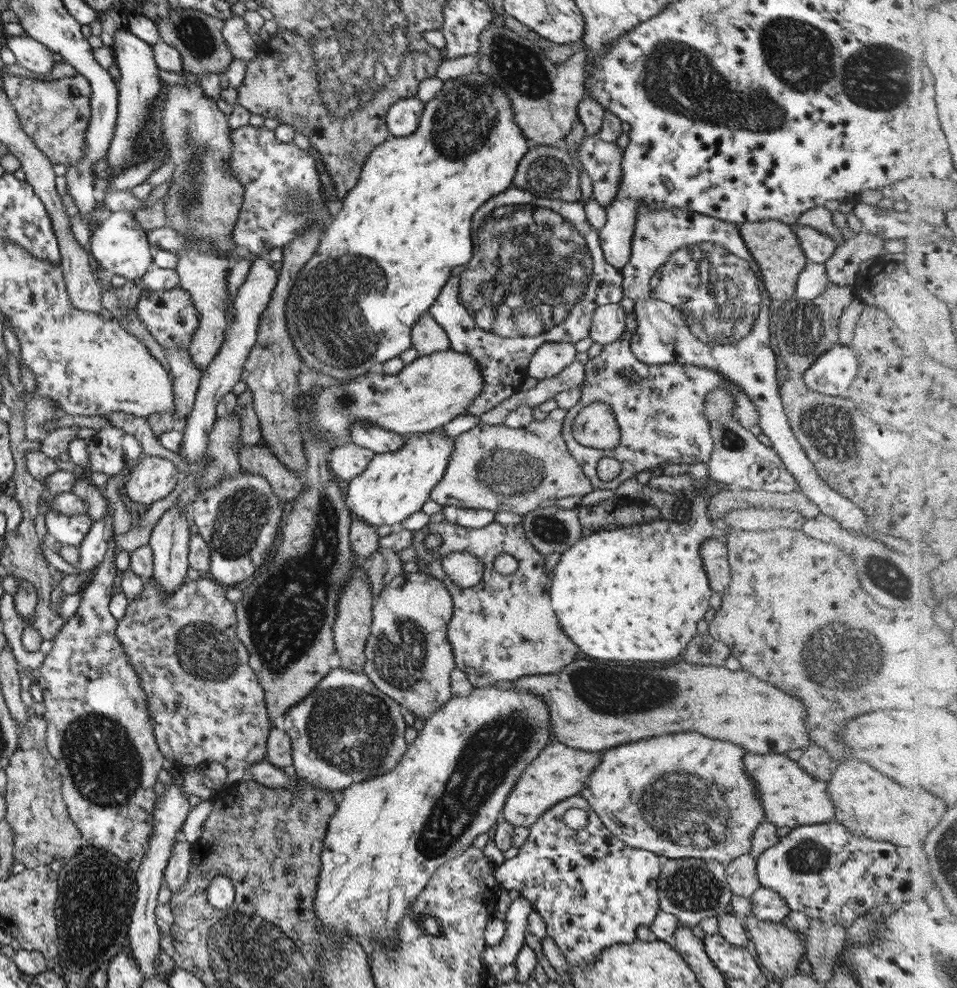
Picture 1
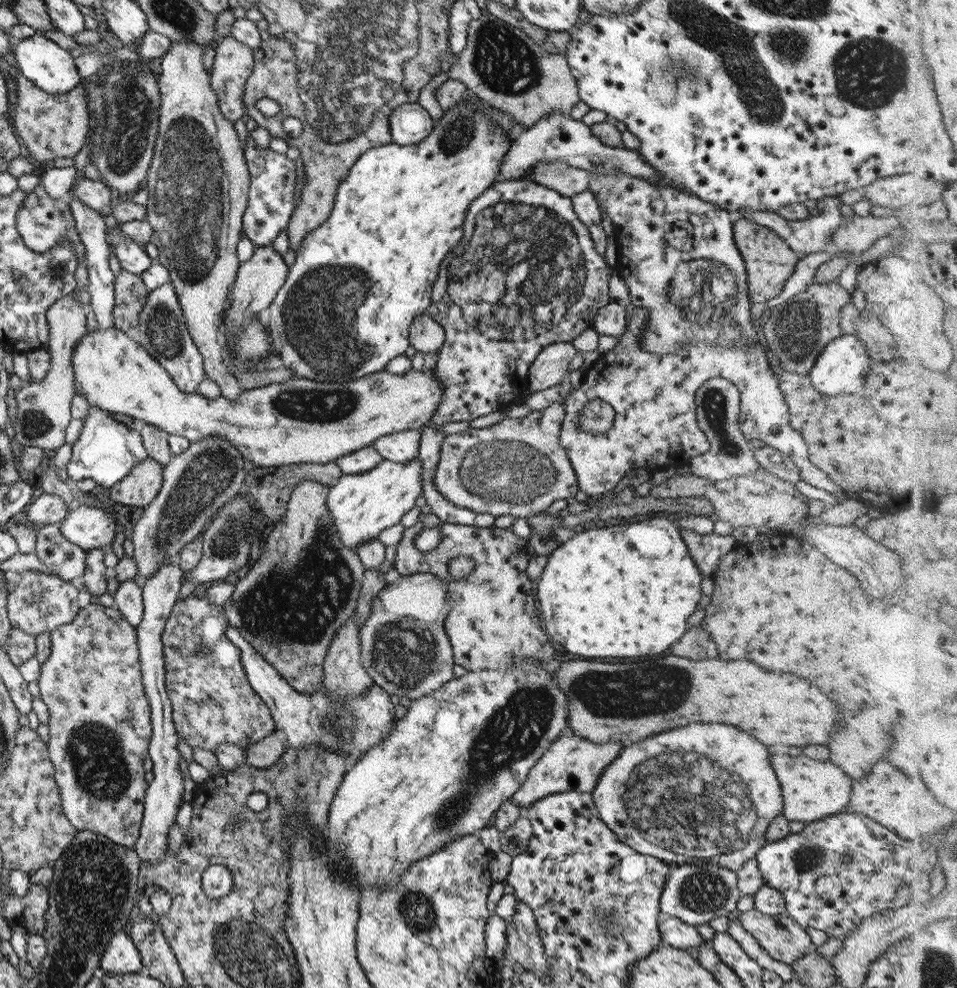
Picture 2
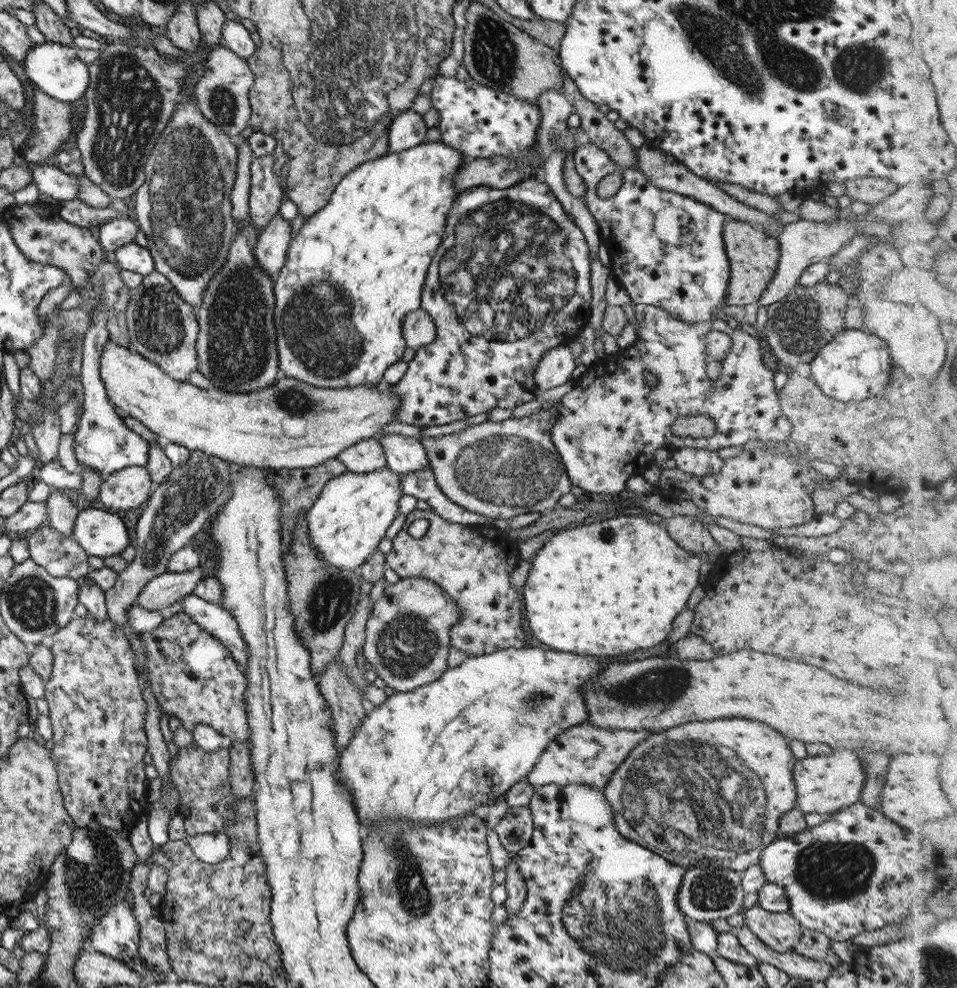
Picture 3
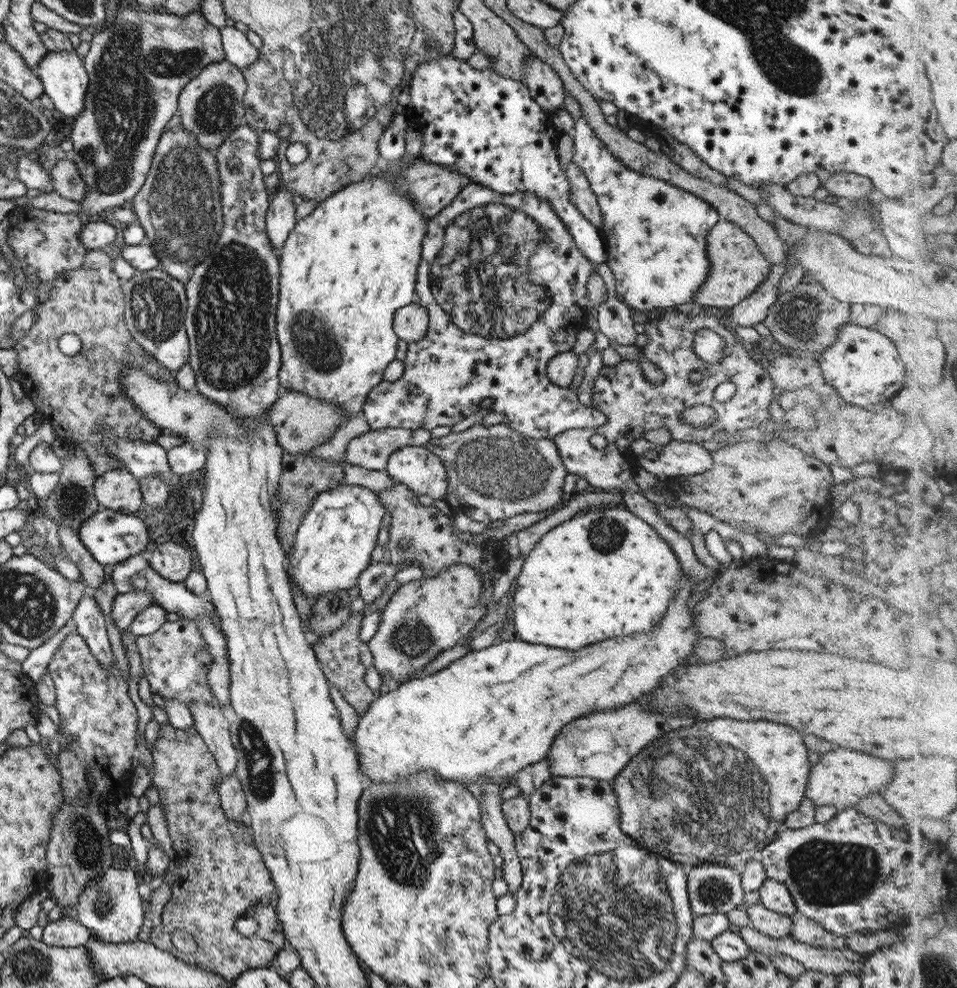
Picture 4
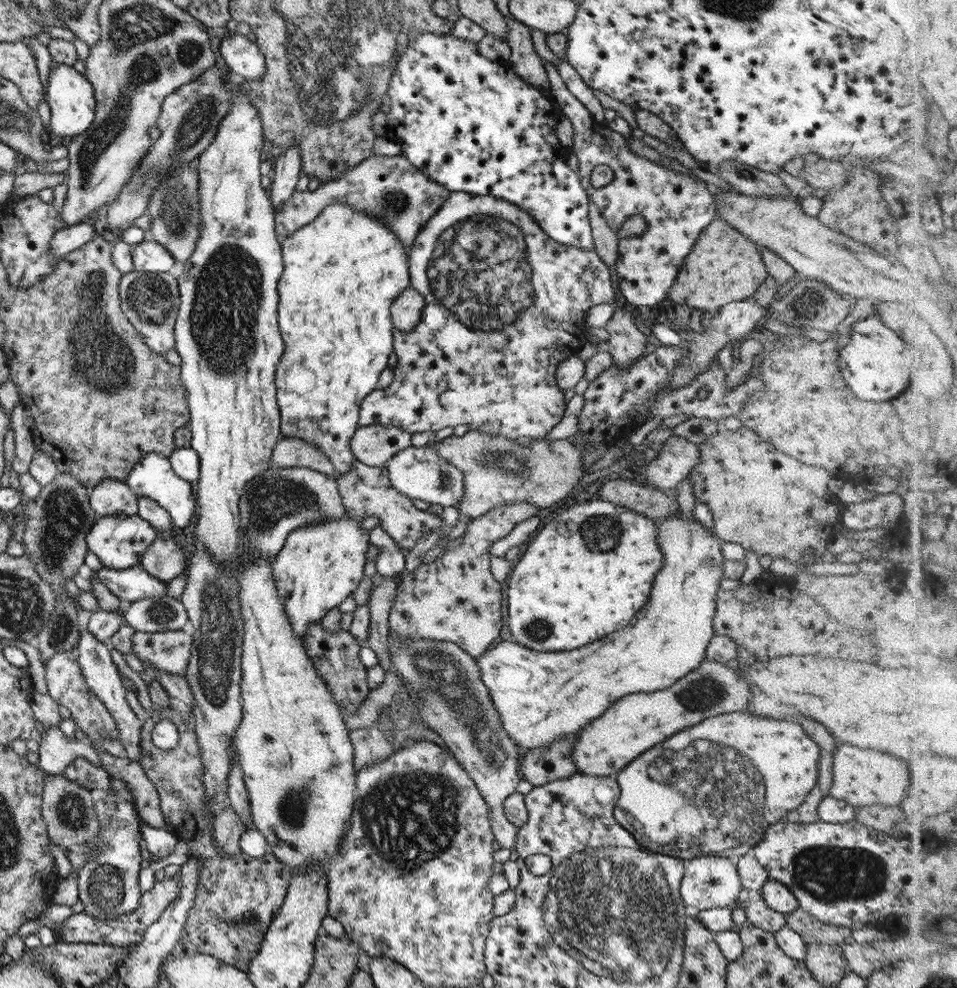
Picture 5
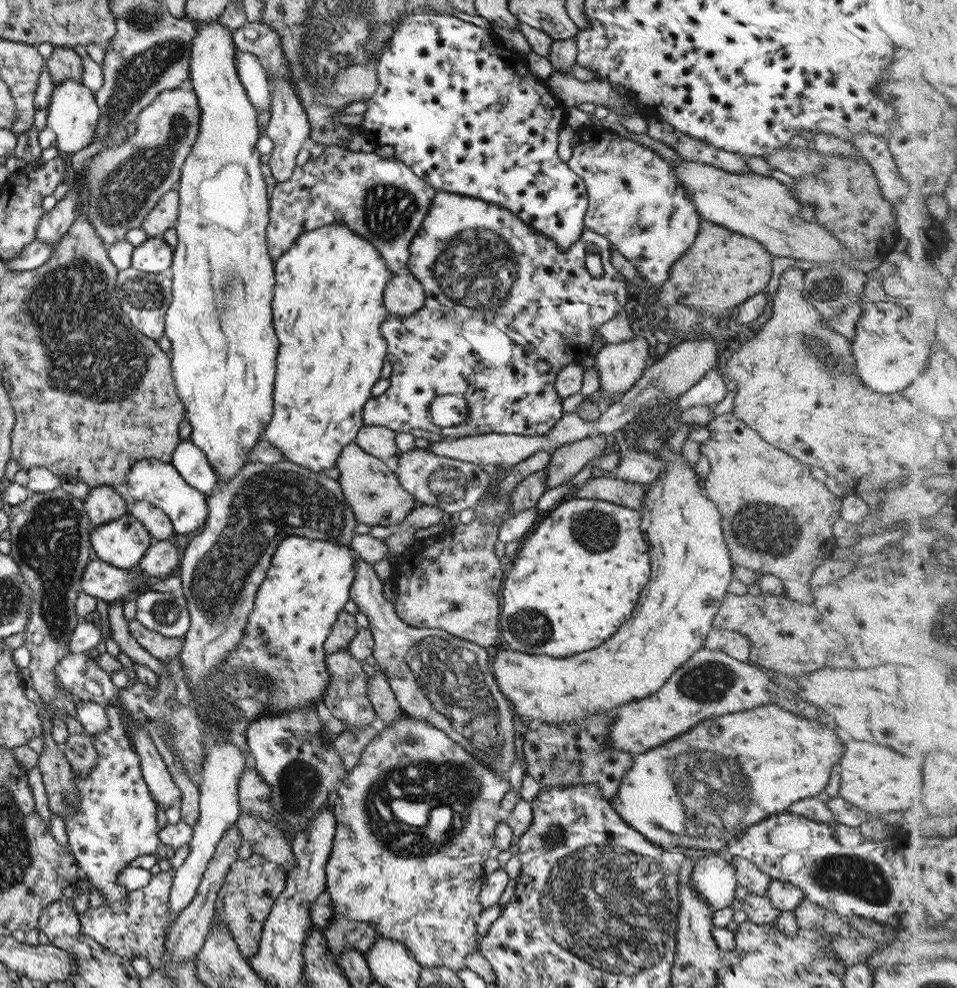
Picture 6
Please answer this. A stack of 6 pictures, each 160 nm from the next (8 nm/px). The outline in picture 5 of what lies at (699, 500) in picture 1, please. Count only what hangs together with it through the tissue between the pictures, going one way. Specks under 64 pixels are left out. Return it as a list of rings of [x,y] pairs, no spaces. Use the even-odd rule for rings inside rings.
[[[597,498],[595,500],[586,500],[563,509],[559,514],[554,514],[547,524],[537,532],[535,538],[527,546],[527,550],[523,552],[523,556],[519,556],[519,562],[513,562],[513,567],[510,570],[509,582],[507,582],[507,628],[512,642],[521,646],[530,648],[531,650],[539,650],[539,652],[555,652],[559,650],[573,650],[579,648],[583,644],[589,644],[613,630],[623,628],[629,618],[633,618],[633,614],[645,604],[647,597],[650,595],[652,582],[654,581],[657,571],[662,565],[662,554],[656,541],[656,521],[645,518],[642,514],[634,510],[619,506],[618,504],[602,501]]]

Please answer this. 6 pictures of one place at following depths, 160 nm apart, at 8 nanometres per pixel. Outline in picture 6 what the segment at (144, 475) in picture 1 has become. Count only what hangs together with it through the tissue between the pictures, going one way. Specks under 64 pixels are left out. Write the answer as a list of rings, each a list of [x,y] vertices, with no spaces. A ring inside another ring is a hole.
[[[110,486],[89,488],[86,497],[83,499],[83,506],[89,517],[91,530],[96,526],[128,514],[127,500],[121,491],[121,488]]]

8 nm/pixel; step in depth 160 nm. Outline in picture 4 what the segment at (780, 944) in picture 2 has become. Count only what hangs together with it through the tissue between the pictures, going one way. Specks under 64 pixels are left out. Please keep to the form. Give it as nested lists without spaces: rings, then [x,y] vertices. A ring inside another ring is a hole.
[[[759,900],[744,908],[753,930],[775,939],[790,934],[792,920],[787,915],[767,910]]]

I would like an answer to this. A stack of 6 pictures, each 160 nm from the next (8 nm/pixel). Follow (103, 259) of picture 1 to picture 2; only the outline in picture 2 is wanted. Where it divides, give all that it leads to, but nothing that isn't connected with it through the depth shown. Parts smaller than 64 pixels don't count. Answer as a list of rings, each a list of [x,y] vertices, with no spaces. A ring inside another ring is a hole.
[[[108,221],[106,241],[112,250],[113,257],[121,269],[134,275],[140,275],[152,263],[147,257],[142,245],[133,242],[130,238],[115,230],[117,223]]]

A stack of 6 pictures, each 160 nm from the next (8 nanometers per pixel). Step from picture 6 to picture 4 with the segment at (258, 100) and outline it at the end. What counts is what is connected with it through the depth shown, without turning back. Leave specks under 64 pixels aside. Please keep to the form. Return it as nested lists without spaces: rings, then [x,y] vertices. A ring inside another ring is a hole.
[[[226,25],[219,32],[223,56],[227,62],[243,70],[257,58],[258,50],[247,41],[243,32]]]

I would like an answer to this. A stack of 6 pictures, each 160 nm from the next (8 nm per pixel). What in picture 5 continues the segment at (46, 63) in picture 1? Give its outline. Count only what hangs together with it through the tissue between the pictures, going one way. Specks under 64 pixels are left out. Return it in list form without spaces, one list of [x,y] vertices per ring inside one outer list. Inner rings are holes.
[[[64,64],[52,65],[47,77],[44,100],[50,110],[47,132],[55,134],[61,139],[67,136],[69,140],[73,136],[81,134],[93,120],[95,101],[92,86],[72,66]]]

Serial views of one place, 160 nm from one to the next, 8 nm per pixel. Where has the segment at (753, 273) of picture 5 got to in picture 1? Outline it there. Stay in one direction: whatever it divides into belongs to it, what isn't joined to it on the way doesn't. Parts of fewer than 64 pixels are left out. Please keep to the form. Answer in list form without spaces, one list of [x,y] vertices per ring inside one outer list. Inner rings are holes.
[[[765,219],[764,221],[743,222],[737,227],[744,245],[761,272],[763,288],[770,299],[786,302],[793,298],[797,277],[807,260],[792,226],[780,220]]]

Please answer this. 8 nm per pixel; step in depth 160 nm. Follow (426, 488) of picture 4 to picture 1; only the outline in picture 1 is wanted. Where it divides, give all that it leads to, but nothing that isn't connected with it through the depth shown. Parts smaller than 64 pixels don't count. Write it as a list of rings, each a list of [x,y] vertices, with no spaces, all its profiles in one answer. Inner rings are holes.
[[[355,421],[348,428],[350,442],[355,446],[366,448],[374,454],[393,452],[402,447],[403,438],[383,427],[363,424],[361,421]]]

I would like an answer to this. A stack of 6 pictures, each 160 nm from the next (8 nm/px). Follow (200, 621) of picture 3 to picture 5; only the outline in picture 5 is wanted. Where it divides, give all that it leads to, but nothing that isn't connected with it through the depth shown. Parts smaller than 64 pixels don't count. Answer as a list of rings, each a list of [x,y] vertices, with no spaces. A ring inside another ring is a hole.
[[[139,565],[126,569],[102,566],[92,572],[91,579],[99,579],[124,604],[150,596],[169,595],[167,584],[147,574]]]

